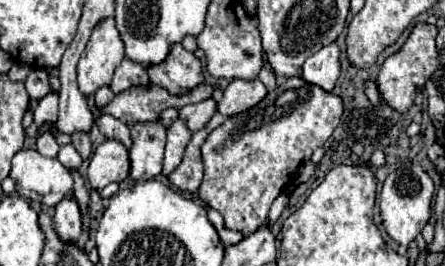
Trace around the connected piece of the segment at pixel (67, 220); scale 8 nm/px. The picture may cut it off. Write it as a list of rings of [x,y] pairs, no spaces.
[[[62,200],[60,204],[56,204],[54,230],[62,242],[78,242],[78,236],[82,234],[82,220],[76,200]]]

